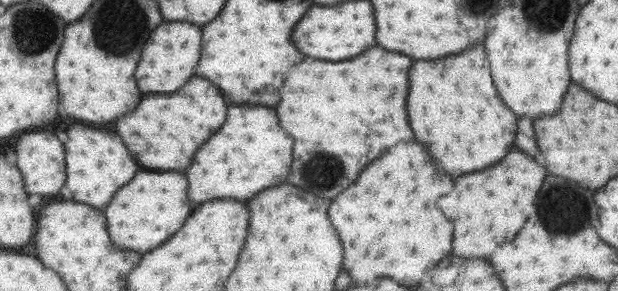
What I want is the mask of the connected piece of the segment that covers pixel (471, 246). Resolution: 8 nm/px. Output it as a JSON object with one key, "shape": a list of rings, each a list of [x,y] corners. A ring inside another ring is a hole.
{"shape":[[[510,148],[506,160],[458,178],[454,190],[442,196],[442,212],[458,224],[458,232],[454,232],[456,256],[488,258],[492,240],[512,240],[530,212],[534,212],[534,200],[548,174],[546,164],[542,164],[538,156],[526,156],[524,152]]]}

